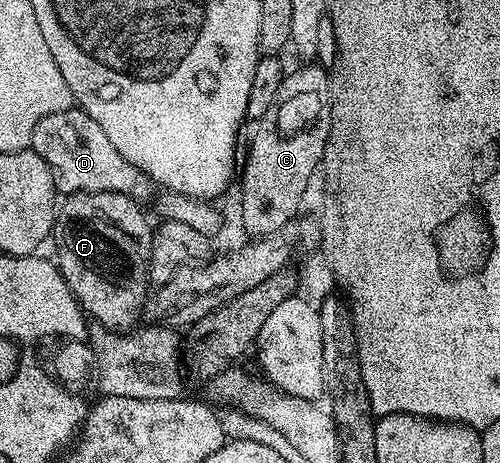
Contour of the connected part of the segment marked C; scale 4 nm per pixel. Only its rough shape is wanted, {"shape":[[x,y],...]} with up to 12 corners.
{"shape":[[326,66],[288,70],[241,167],[248,236],[284,230],[331,128]]}

